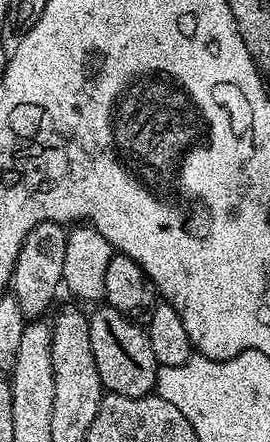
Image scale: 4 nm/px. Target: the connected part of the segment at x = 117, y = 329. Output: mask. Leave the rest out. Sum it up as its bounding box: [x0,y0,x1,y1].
[89,306,160,396]

